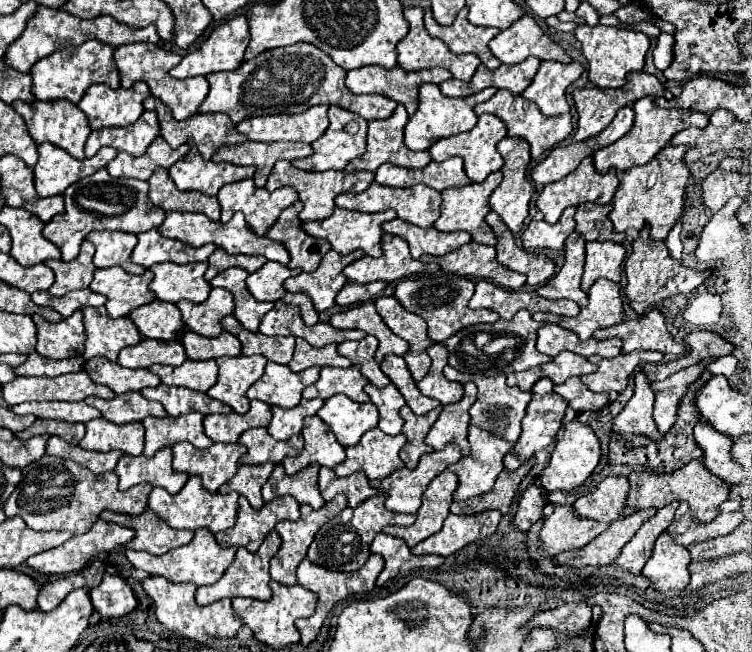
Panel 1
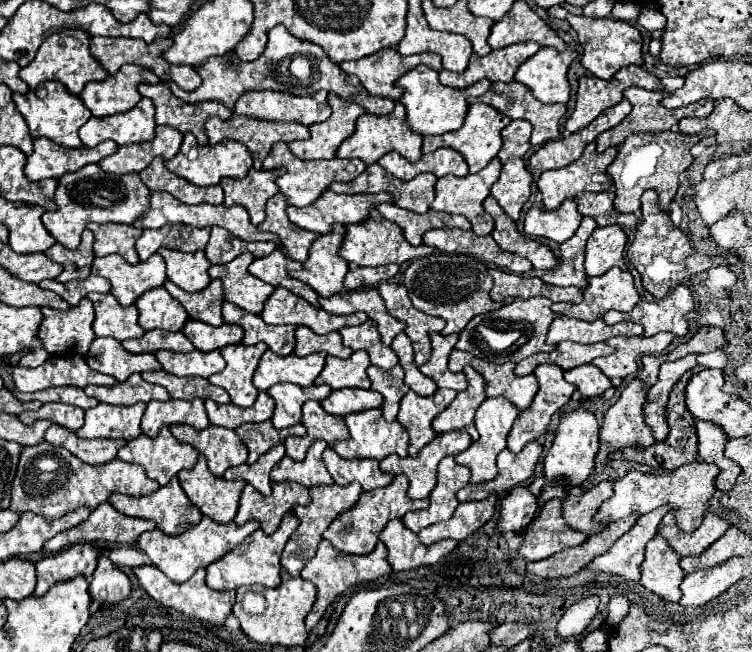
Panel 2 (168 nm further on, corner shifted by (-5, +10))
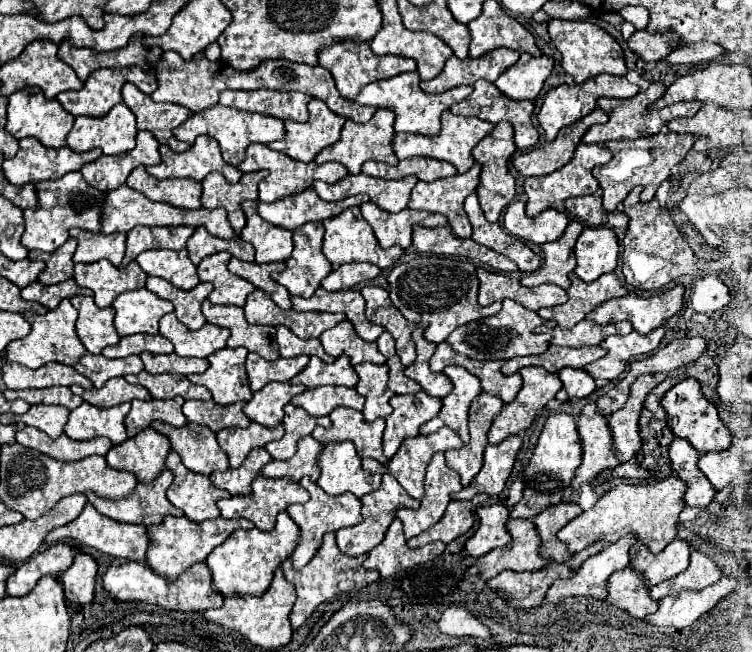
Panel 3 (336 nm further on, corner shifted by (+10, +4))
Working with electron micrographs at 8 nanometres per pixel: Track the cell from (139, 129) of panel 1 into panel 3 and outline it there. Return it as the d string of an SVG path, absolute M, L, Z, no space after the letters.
M117 104L103 118L75 118L67 134L67 146L75 152L101 148L103 154L123 154L135 146L135 116L125 104Z

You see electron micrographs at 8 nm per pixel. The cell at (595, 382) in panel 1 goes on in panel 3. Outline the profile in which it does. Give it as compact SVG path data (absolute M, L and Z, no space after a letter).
M655 328L653 332L641 336L639 332L631 332L627 336L607 336L601 346L607 350L605 358L595 360L591 364L585 366L585 370L593 376L593 378L605 378L605 380L615 380L621 376L621 372L625 370L625 364L641 354L647 354L651 350L655 350L661 342L661 338L665 336L667 328Z

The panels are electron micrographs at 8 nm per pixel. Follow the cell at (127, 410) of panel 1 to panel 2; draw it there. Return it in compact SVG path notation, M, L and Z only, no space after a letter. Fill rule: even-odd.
M132 374L126 382L116 384L112 388L108 386L86 386L84 392L98 402L106 404L118 404L118 406L132 406L136 402L152 402L152 400L168 400L168 392L160 386L148 384L140 374ZM132 402L132 404L122 404Z

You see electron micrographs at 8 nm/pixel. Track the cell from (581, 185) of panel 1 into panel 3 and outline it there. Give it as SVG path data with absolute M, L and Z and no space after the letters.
M579 144L577 150L575 150L575 156L561 168L561 170L555 170L547 176L539 176L539 178L527 178L523 188L525 188L525 194L527 194L527 216L529 218L535 218L537 214L541 214L543 210L551 208L555 202L561 202L561 200L567 200L571 196L585 196L585 194L593 194L597 188L599 188L599 182L593 178L593 168L599 166L599 164L607 164L611 160L611 152L601 146L601 144Z

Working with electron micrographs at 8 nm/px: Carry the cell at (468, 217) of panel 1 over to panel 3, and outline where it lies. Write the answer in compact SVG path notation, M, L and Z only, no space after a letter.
M475 162L465 174L455 174L451 178L439 178L433 182L419 182L409 200L409 208L439 212L447 216L453 232L459 238L471 238L471 224L463 210L463 200L475 192L479 184L481 164Z

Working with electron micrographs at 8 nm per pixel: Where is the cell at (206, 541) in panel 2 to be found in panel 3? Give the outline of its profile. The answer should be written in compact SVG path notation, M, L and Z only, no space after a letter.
M165 516L161 520L161 524L155 524L149 528L149 538L151 538L151 546L147 550L147 566L151 566L157 574L173 578L179 576L183 570L187 570L191 564L195 562L203 562L205 556L209 556L209 552L213 552L213 548L217 548L219 544L225 542L225 538L235 532L237 528L253 528L255 524L245 520L245 518L233 518L233 520L225 520L225 518L215 518L215 520L205 520L201 524L191 522L189 518L181 516Z

